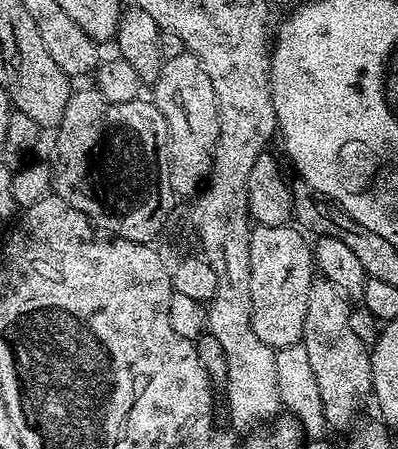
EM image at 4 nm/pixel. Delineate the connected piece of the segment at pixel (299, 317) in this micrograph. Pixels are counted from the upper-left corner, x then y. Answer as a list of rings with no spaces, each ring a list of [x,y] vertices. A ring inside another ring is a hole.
[[[256,225],[249,240],[249,288],[253,296],[251,323],[253,332],[260,340],[265,340],[272,350],[286,346],[298,346],[303,340],[305,328],[305,308],[309,308],[309,292],[317,277],[315,255],[310,241],[306,242],[304,231],[294,225],[260,226]]]

